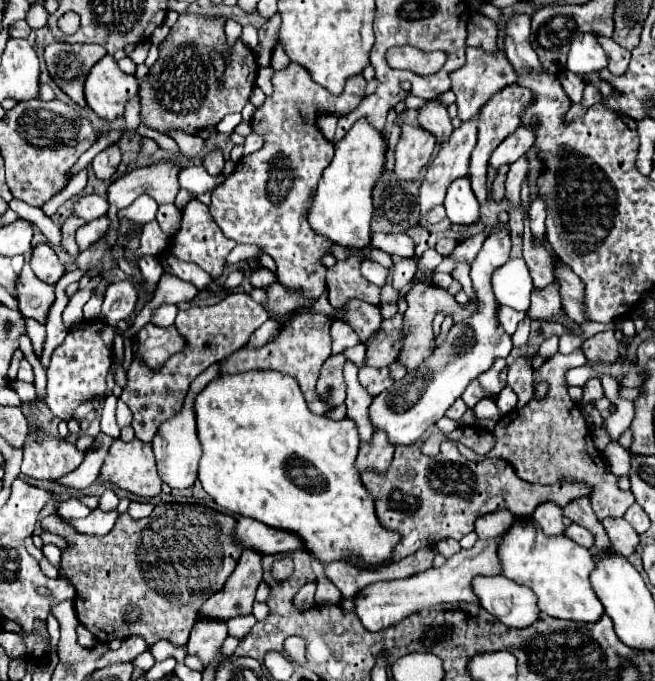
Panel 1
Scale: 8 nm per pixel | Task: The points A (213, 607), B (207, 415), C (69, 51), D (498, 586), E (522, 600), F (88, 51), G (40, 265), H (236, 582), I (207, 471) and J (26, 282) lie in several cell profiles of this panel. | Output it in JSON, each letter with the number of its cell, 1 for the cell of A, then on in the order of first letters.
{"A":1,"B":2,"C":3,"D":4,"E":4,"F":3,"G":5,"H":1,"I":2,"J":6}

